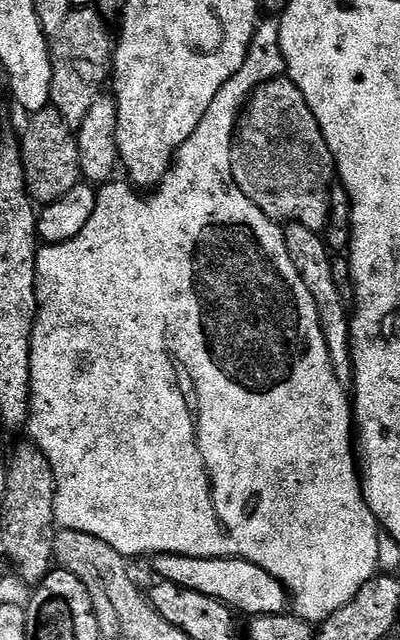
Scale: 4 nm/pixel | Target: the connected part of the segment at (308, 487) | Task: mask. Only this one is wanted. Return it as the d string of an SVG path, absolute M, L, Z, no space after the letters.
M269 16L264 20L258 21L257 30L253 34L253 39L247 52L247 60L243 60L243 68L215 92L215 100L211 100L211 108L203 115L203 120L199 120L199 128L191 132L191 136L185 141L173 159L172 166L165 174L160 186L144 198L144 193L138 192L128 181L110 180L97 190L97 203L95 212L91 220L87 220L87 228L79 232L71 240L63 244L54 246L45 244L37 251L37 319L33 329L33 339L31 340L31 396L29 397L29 424L27 427L28 435L31 437L33 445L39 447L51 464L53 475L55 476L55 516L56 525L62 530L74 530L75 532L87 532L87 536L95 536L103 540L103 544L111 544L115 552L121 554L122 559L137 558L140 554L156 556L158 554L182 554L192 558L242 558L251 564L258 565L265 569L282 583L291 595L291 610L297 617L310 624L320 624L326 622L343 604L347 604L355 597L355 592L367 584L367 580L378 577L379 574L379 536L382 534L382 527L379 525L376 516L371 512L371 508L365 499L365 492L361 489L362 477L359 473L359 462L355 457L355 411L351 405L350 391L335 376L335 368L331 364L331 356L328 352L317 354L319 350L319 319L317 316L317 305L315 296L303 284L303 276L295 268L291 256L287 252L285 243L285 231L278 223L274 222L264 214L258 206L251 204L247 196L235 184L235 176L231 176L231 156L233 155L233 131L237 128L239 112L244 110L245 103L248 102L258 86L265 82L270 82L273 78L282 77L286 73L285 57L283 48L279 40L281 31L280 21L276 17Z

